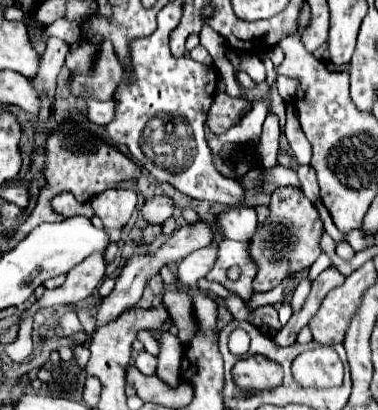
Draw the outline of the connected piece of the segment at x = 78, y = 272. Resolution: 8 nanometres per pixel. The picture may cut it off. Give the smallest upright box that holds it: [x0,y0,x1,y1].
[38,249,106,307]

